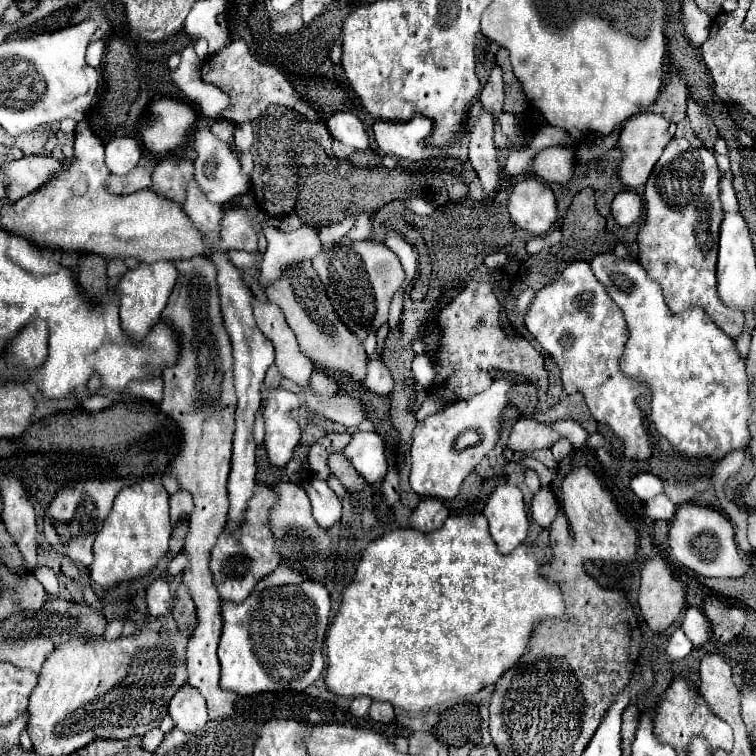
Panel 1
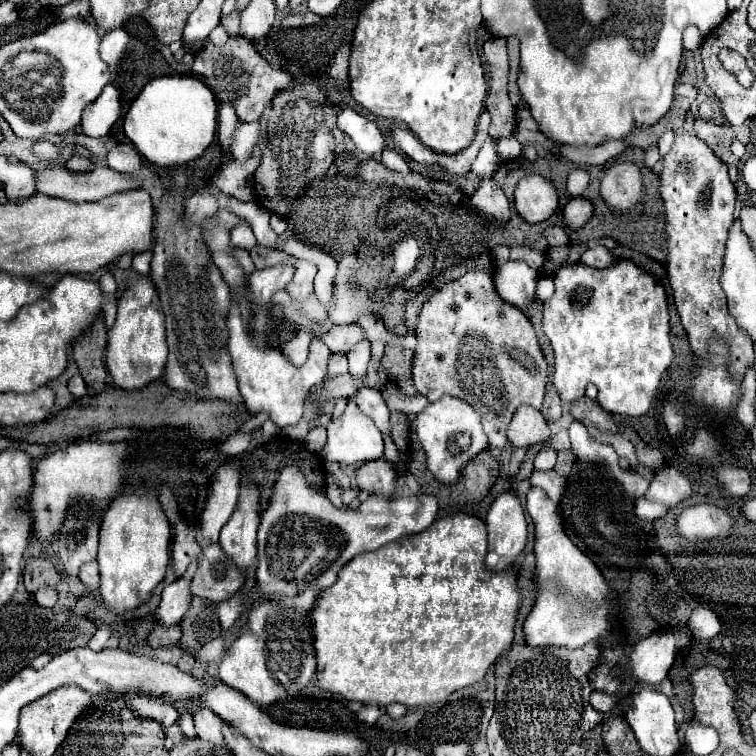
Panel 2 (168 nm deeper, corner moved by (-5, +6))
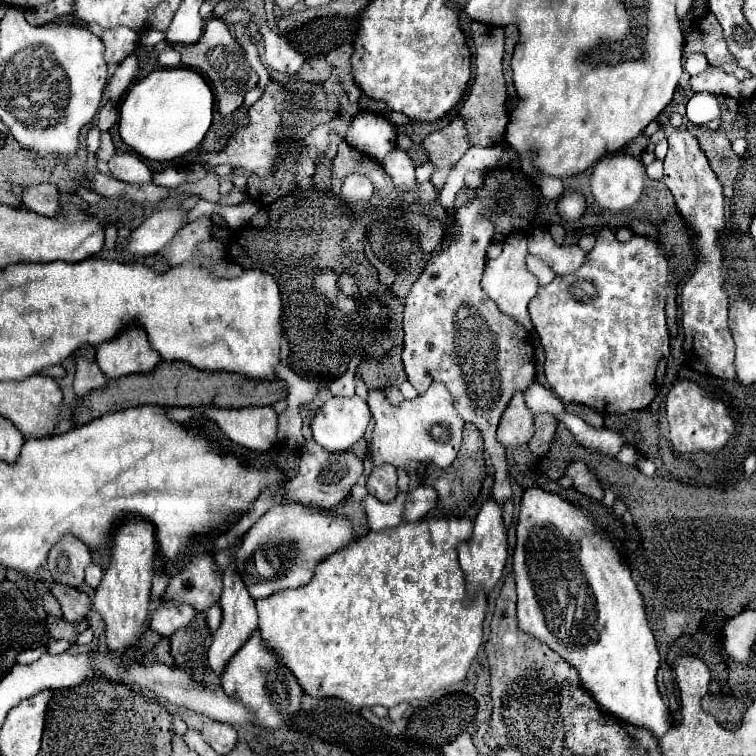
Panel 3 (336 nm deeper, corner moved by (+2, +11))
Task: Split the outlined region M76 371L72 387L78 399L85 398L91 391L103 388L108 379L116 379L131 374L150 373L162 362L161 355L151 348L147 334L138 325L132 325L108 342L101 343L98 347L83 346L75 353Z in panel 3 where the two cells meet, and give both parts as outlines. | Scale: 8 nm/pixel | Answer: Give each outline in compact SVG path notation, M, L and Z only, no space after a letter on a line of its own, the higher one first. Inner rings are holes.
M132 325L117 337L101 343L96 347L95 358L108 379L150 373L162 362L161 355L151 348L147 334L138 325Z
M83 346L76 351L76 371L72 387L78 399L85 398L91 391L103 388L108 382L108 378L101 372L95 358L96 347Z

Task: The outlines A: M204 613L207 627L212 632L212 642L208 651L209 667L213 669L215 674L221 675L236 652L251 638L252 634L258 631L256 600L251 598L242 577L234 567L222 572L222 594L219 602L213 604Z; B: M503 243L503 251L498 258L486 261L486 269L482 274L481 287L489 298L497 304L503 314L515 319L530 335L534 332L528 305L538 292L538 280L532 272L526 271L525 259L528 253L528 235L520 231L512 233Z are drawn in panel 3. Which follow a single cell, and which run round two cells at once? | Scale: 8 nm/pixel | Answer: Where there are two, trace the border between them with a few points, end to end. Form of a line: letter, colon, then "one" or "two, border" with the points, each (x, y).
A: two, border (219, 603), (221, 610), (220, 624), (212, 633)
B: one

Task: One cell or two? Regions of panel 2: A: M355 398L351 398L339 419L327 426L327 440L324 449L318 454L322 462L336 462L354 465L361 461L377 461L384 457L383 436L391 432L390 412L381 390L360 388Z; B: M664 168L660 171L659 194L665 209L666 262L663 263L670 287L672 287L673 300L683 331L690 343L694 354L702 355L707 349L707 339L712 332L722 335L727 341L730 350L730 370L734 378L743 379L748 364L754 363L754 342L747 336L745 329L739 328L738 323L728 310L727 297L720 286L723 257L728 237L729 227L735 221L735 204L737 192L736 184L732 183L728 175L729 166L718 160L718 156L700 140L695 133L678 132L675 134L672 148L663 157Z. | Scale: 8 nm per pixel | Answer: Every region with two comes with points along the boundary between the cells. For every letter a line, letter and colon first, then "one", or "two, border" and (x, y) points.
A: two, border (355, 398), (355, 404), (384, 434)
B: one

